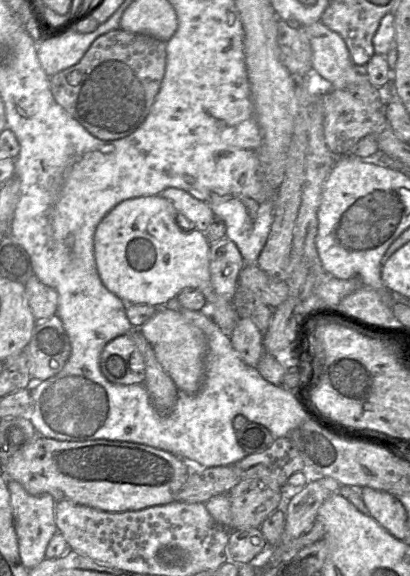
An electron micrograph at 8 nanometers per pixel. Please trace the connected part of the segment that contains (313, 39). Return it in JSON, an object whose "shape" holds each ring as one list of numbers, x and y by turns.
{"shape":[[321,21,302,26,312,49,312,72,316,77,328,81,332,88,345,89,353,83,362,68,357,67,349,54,341,36,326,27]]}

